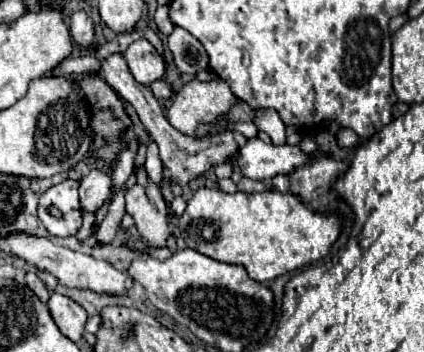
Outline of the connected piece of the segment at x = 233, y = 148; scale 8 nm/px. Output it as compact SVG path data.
M111 54L109 58L103 60L103 78L107 80L107 84L121 98L125 98L127 102L133 104L133 108L137 110L143 126L155 138L155 142L159 146L159 156L161 156L161 162L163 162L163 184L173 184L173 182L187 184L191 178L203 174L207 168L211 168L211 166L215 166L219 162L233 162L233 158L237 156L239 148L245 146L245 142L247 142L247 138L243 134L235 132L235 130L225 130L225 132L211 134L211 136L205 136L205 138L185 136L179 130L175 130L169 124L169 120L165 118L159 102L153 96L153 92L147 86L135 82L135 78L131 76L131 72L127 68L127 62L123 60L121 54Z

